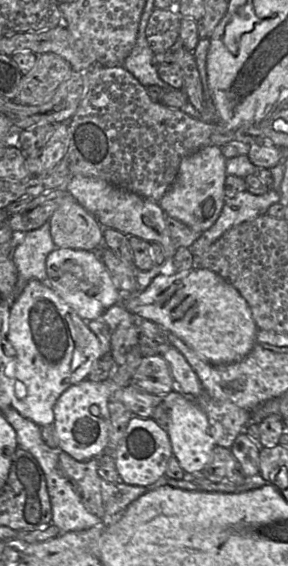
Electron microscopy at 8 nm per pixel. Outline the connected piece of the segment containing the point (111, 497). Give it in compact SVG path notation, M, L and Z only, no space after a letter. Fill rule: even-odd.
M163 475L150 486L131 486L123 482L111 483L102 479L101 496L107 517L118 517L140 496L164 485L166 479L167 476Z

